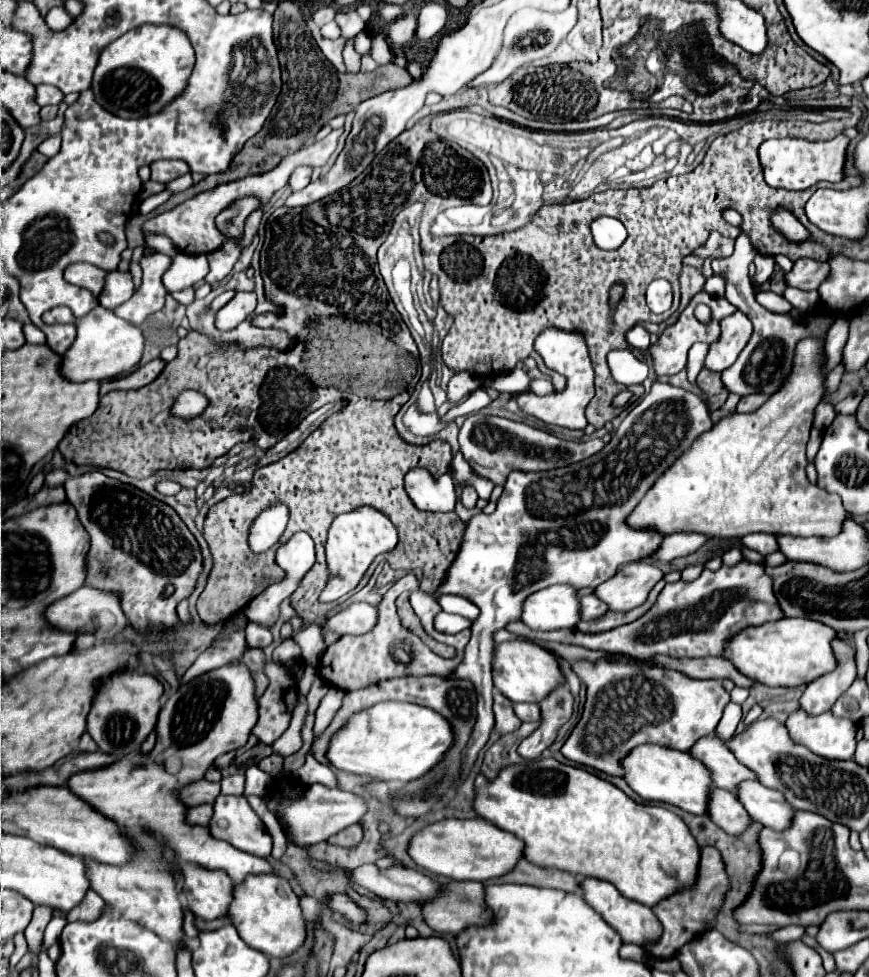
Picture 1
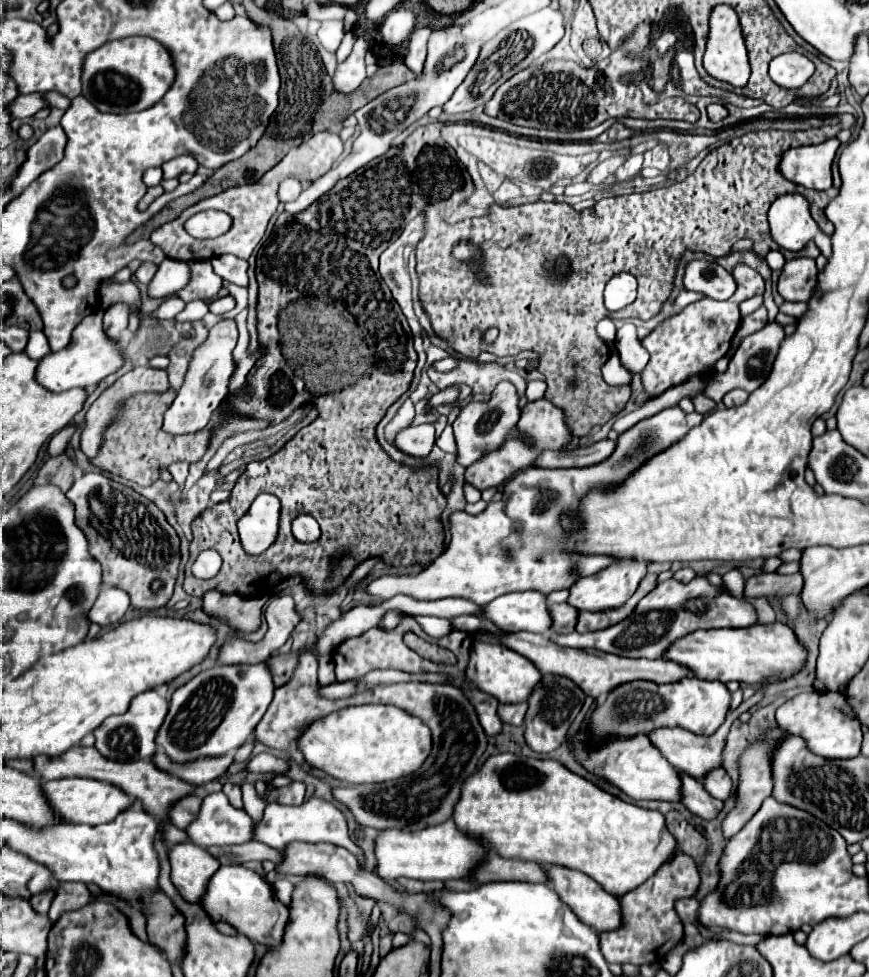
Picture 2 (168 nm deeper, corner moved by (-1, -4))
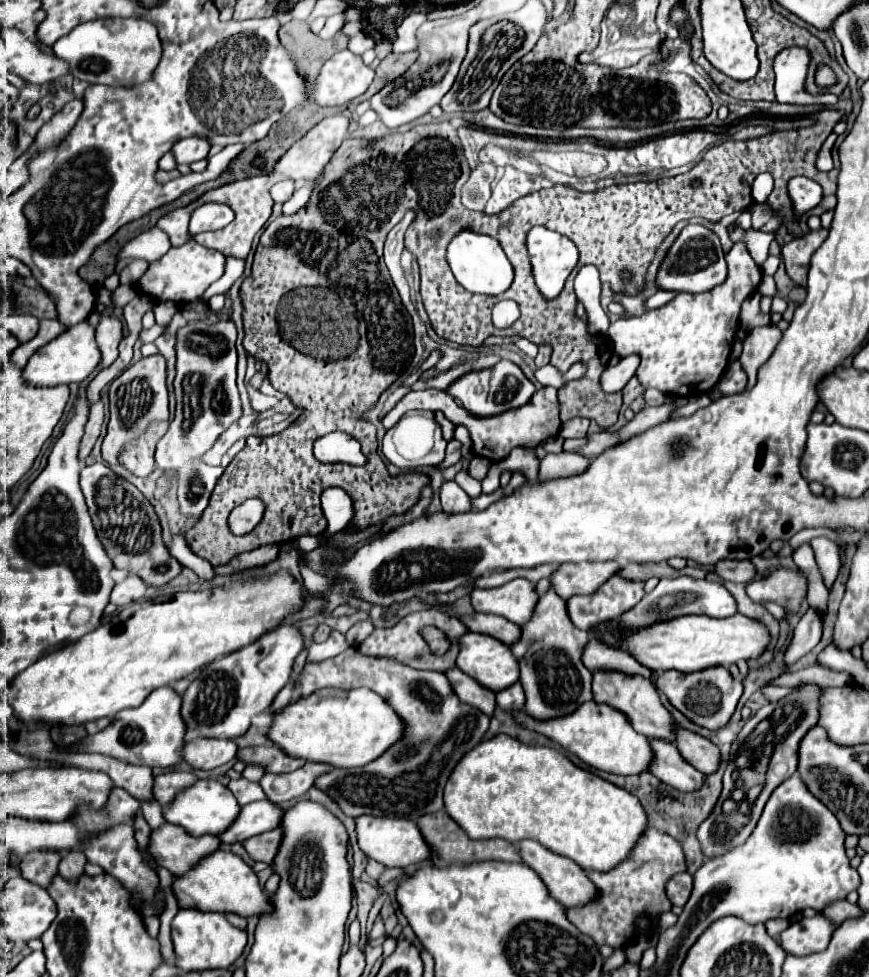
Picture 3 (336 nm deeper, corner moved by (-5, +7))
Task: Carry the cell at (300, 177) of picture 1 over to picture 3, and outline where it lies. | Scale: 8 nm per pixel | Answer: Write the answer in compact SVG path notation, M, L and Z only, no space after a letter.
M280 181L270 189L270 195L274 199L274 203L284 203L290 199L290 195L294 193L294 183L292 181Z

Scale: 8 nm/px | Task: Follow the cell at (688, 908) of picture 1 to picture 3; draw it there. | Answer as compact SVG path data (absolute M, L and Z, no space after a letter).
M648 829L640 835L630 855L620 861L610 871L590 871L588 879L596 885L598 897L586 905L566 909L566 917L570 923L578 927L584 935L590 935L596 945L610 945L612 949L626 947L634 939L634 921L640 913L648 913L658 917L664 911L670 911L672 903L666 897L666 881L686 871L686 861L682 855L682 847L674 843L674 839L662 831Z

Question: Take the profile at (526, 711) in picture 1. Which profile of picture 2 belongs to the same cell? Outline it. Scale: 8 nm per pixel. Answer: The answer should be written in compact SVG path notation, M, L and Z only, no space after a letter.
M522 702L522 704L502 704L498 708L498 714L500 714L502 722L512 724L512 726L522 726L522 722L526 718L526 710L528 710L526 702Z

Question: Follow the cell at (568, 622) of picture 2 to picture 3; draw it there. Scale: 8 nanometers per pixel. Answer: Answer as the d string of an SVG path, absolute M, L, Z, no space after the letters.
M554 591L540 595L530 621L520 631L520 639L510 645L510 651L520 665L520 683L526 693L524 709L528 715L534 715L534 719L550 719L550 715L566 715L566 711L574 711L574 707L592 699L592 673L580 659L590 637L570 623L564 599L558 599Z

